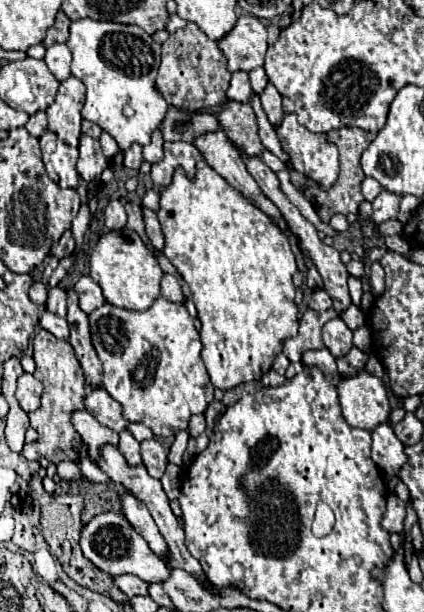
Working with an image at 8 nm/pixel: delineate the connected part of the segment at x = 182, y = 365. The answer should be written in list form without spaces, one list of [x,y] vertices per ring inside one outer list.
[[[160,296],[144,312],[118,308],[106,302],[102,304],[102,308],[96,308],[90,314],[90,332],[98,358],[104,364],[102,386],[114,400],[120,402],[126,420],[148,426],[156,436],[172,436],[188,428],[190,416],[202,414],[214,400],[214,386],[200,358],[200,336],[184,302],[170,302],[164,296]]]

